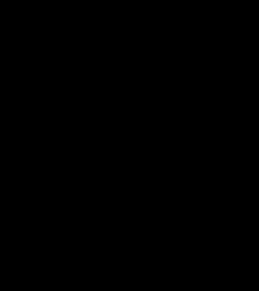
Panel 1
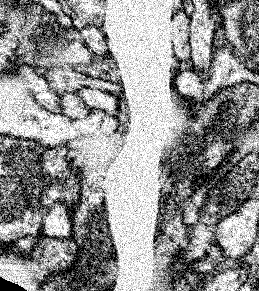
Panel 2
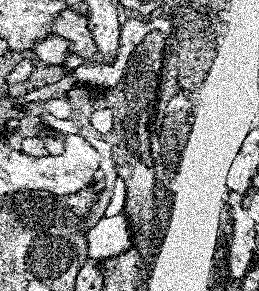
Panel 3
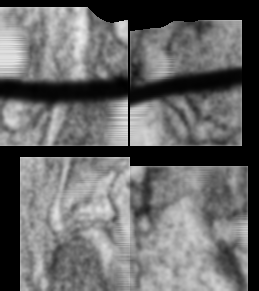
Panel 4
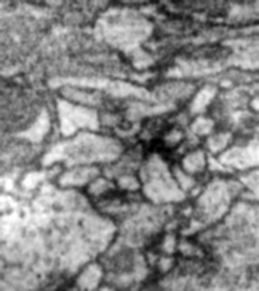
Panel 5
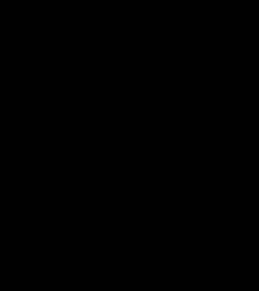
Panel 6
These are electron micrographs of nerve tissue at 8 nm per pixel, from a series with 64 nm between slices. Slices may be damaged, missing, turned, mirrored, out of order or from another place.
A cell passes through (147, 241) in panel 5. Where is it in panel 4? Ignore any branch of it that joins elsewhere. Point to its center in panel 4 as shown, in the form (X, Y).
(225, 184)

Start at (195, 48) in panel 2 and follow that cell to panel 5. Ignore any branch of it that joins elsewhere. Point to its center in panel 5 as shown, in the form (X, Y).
(86, 148)

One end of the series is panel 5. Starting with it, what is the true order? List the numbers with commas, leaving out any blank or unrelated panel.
5, 4, 3, 2

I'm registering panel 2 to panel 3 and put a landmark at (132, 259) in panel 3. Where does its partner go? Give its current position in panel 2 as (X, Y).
(70, 252)

